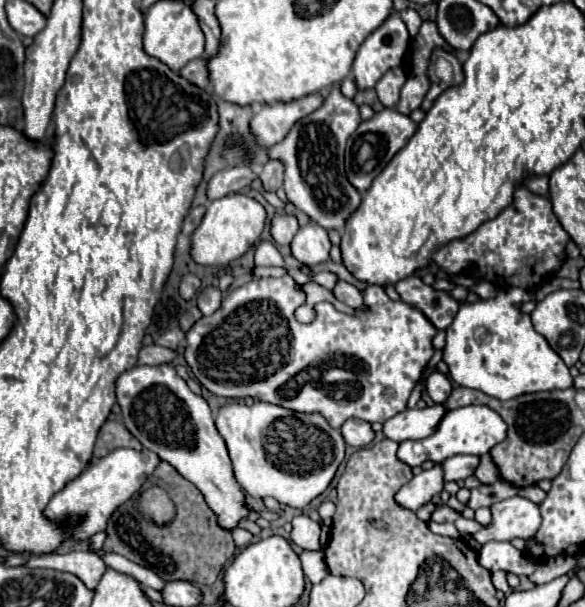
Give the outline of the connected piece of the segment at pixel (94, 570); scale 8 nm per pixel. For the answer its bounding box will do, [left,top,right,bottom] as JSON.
[24,551,106,589]

